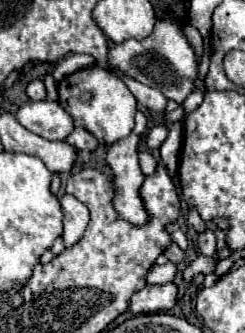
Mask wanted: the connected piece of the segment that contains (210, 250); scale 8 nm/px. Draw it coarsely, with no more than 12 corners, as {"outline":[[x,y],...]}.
{"outline":[[212,230],[198,238],[198,248],[204,256],[216,254],[216,238]]}

